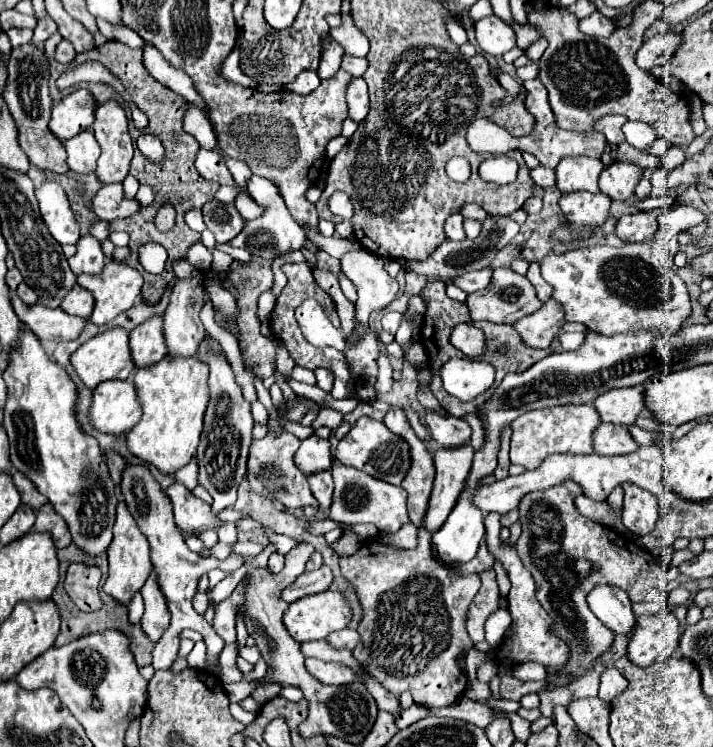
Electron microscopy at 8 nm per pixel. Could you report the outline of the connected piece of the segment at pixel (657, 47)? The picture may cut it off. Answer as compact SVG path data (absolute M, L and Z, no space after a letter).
M677 32L657 34L657 36L643 42L636 55L636 63L647 70L651 70L655 66L663 66L675 54L677 46L679 46Z

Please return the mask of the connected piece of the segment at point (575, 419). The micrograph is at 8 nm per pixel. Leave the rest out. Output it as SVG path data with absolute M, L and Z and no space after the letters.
M563 404L543 410L529 410L511 422L511 464L535 470L549 454L555 452L593 452L593 432L601 416L593 404Z

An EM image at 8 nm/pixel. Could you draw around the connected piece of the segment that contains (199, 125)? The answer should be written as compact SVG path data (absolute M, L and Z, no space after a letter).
M189 106L187 114L185 114L185 122L183 122L183 130L193 134L195 140L199 142L201 148L207 148L207 150L215 150L217 148L217 138L215 138L215 132L213 132L213 126L211 122L205 118L205 114L197 108L197 106Z

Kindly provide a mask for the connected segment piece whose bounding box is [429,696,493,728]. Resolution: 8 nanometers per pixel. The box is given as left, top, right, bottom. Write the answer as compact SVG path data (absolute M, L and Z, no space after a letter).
M465 696L455 700L455 704L451 704L451 706L429 709L433 716L471 722L471 724L475 724L479 728L487 728L491 724L491 718L493 718L493 710L489 710L485 704L473 702L473 700L465 698Z

